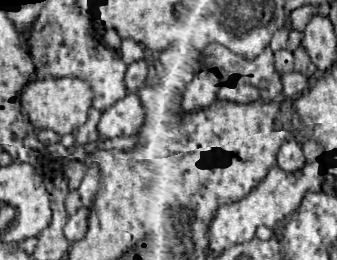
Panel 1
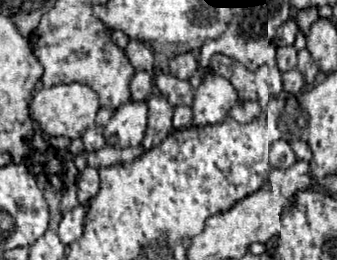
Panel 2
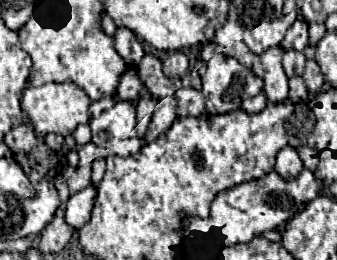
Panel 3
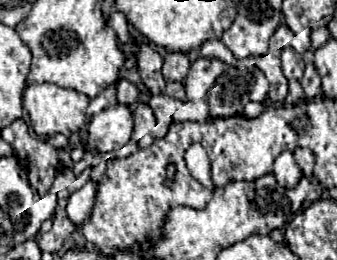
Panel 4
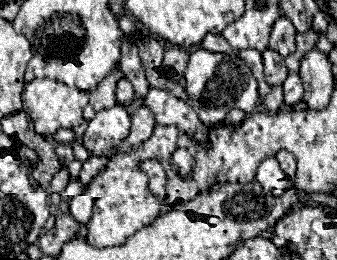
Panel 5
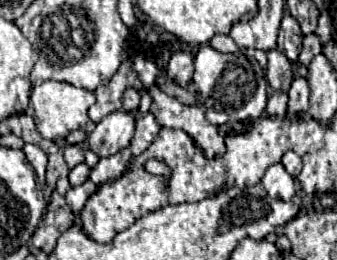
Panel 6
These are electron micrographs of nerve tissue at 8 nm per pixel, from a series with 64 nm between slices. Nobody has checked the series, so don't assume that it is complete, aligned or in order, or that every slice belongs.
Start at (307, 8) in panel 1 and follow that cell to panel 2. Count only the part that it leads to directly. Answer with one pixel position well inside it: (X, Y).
(306, 20)

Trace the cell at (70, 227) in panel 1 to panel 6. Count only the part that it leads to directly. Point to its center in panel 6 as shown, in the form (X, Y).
(76, 198)

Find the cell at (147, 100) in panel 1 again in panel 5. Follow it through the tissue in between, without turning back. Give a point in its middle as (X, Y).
(143, 125)

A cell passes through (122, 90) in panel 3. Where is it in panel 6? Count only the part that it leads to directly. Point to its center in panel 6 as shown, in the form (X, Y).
(132, 100)

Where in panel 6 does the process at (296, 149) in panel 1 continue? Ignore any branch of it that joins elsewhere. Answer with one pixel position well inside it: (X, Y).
(279, 184)

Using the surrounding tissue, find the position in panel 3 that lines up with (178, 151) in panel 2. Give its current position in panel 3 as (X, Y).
(186, 137)

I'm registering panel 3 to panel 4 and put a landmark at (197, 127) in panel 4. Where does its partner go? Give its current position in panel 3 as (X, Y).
(197, 126)

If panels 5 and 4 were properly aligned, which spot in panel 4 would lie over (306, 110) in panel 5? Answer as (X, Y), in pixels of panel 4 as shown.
(321, 107)

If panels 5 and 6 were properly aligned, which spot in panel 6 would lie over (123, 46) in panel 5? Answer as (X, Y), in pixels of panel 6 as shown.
(130, 47)

